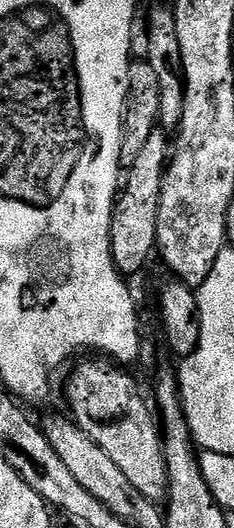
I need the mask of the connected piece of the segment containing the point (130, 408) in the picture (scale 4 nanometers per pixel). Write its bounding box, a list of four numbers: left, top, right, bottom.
[67,358,169,505]

